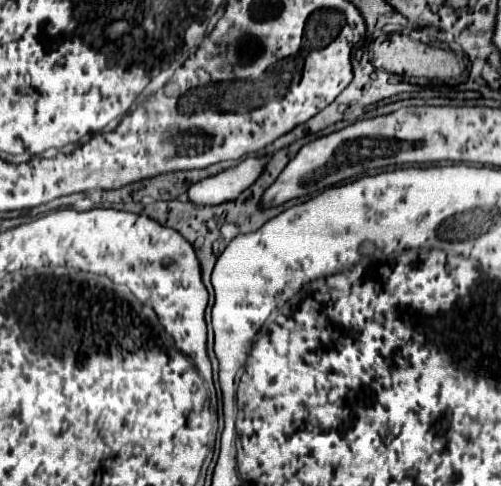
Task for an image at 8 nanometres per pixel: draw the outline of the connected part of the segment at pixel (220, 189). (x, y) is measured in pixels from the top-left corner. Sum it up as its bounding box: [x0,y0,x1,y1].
[187,156,267,206]

